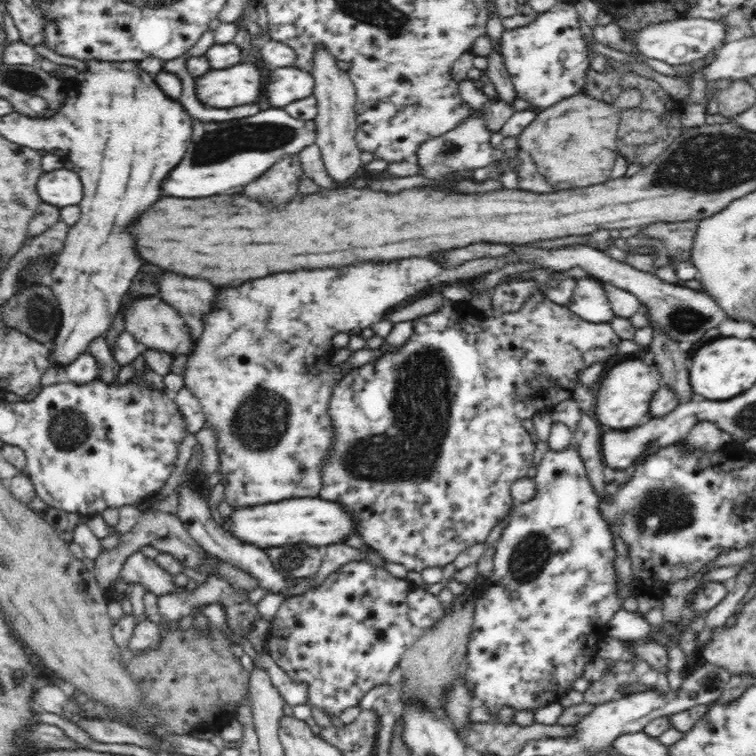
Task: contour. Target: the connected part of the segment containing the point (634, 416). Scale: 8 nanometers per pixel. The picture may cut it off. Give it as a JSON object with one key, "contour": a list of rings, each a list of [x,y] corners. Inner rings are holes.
{"contour":[[[629,358],[608,370],[606,378],[596,384],[597,402],[594,416],[600,425],[608,426],[613,431],[638,427],[640,420],[649,414],[650,402],[659,390],[661,372],[655,364],[646,365],[642,359]]]}

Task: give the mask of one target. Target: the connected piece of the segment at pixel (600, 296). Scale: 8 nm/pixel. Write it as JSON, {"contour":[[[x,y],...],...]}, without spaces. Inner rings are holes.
{"contour":[[[588,276],[576,280],[576,287],[566,306],[582,320],[594,324],[609,323],[615,317],[604,286],[596,278]]]}

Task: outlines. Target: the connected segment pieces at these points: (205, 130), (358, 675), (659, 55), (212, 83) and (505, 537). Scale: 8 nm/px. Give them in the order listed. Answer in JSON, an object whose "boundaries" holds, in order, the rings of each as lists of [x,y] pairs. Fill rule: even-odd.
{"boundaries":[[[[271,107],[260,110],[254,116],[224,122],[193,121],[193,132],[188,140],[188,147],[182,162],[176,164],[172,174],[164,180],[164,192],[178,198],[205,198],[215,195],[232,195],[248,182],[260,178],[266,170],[270,170],[280,158],[298,154],[306,146],[315,143],[316,125],[314,120],[306,122],[292,118],[284,108]]],[[[351,561],[342,565],[339,569],[329,574],[325,580],[321,582],[319,587],[312,587],[300,595],[294,595],[286,598],[279,606],[275,617],[271,621],[271,632],[269,634],[267,644],[265,646],[267,654],[273,658],[274,662],[284,670],[284,672],[292,679],[292,681],[308,686],[308,702],[307,704],[314,708],[320,708],[326,714],[332,716],[340,716],[346,708],[358,707],[360,700],[364,698],[364,694],[372,690],[374,686],[389,684],[391,675],[395,672],[396,666],[402,660],[403,654],[414,644],[415,637],[412,623],[408,618],[407,596],[412,588],[413,579],[400,579],[390,575],[384,567],[376,567],[368,561]]],[[[685,16],[674,20],[648,25],[635,36],[631,42],[646,57],[660,60],[669,65],[683,65],[701,62],[718,44],[733,40],[726,33],[726,25],[722,21],[706,20],[705,18]]],[[[253,60],[248,63],[210,70],[196,80],[196,96],[202,104],[214,108],[234,108],[254,104],[262,96],[264,76]]],[[[575,443],[570,444],[568,448],[562,451],[552,451],[544,454],[544,458],[537,465],[536,476],[533,478],[536,483],[536,494],[532,500],[522,502],[515,506],[508,526],[504,528],[502,536],[492,546],[494,550],[493,562],[494,568],[489,577],[484,578],[484,584],[476,594],[475,611],[473,618],[472,632],[467,646],[467,654],[464,665],[464,681],[471,690],[474,702],[477,704],[485,704],[489,711],[491,721],[496,721],[500,709],[510,707],[513,710],[531,710],[532,713],[548,704],[559,700],[572,690],[572,684],[584,675],[584,664],[592,658],[580,658],[580,652],[590,646],[586,640],[582,640],[584,632],[602,632],[606,629],[610,618],[617,611],[622,609],[622,599],[618,595],[618,587],[616,587],[616,569],[614,569],[614,540],[616,535],[611,531],[608,521],[602,517],[600,513],[600,498],[595,493],[592,483],[588,479],[584,462],[577,451]]]]}

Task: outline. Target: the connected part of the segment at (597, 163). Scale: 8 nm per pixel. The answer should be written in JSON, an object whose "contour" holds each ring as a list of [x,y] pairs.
{"contour":[[[628,88],[613,103],[592,98],[585,93],[574,94],[548,106],[517,136],[518,149],[527,152],[536,163],[539,174],[556,191],[586,188],[610,180],[617,155],[617,130],[624,109],[637,107],[641,92]]]}

